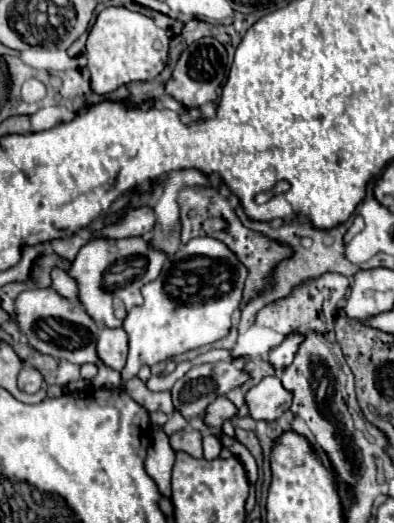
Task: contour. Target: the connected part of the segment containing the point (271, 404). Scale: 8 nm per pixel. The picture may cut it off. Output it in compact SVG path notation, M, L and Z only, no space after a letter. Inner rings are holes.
M266 377L258 385L248 389L244 401L252 419L274 421L284 411L288 411L292 397L288 397L288 391L280 385L278 377Z

